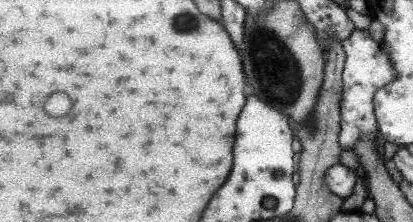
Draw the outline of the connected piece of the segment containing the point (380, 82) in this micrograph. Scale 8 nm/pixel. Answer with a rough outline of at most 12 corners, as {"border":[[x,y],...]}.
{"border":[[368,30],[342,41],[342,150],[379,127],[377,90],[395,78]]}

